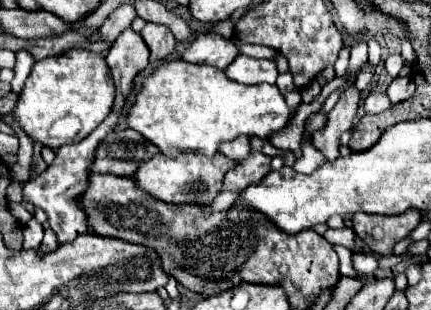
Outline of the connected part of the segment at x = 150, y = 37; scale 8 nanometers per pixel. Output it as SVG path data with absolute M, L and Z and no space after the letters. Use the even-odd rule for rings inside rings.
M147 22L145 28L141 30L141 36L145 40L145 44L151 50L151 62L155 60L163 60L167 58L171 52L175 52L177 40L171 34L171 30L163 24L155 24L155 22Z

